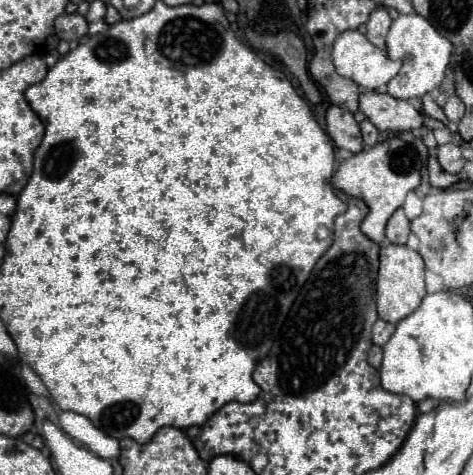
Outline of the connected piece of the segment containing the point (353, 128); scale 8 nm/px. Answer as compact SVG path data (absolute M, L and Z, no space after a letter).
M329 106L327 116L325 116L327 132L335 146L345 148L349 152L361 152L363 150L363 140L359 132L359 124L355 122L353 114L339 108L339 106Z

